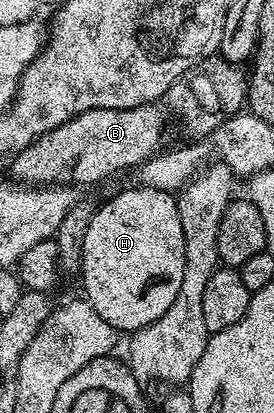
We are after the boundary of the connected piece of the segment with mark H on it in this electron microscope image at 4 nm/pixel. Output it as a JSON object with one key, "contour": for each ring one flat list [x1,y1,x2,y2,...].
{"contour":[[137,184,136,189,124,189,121,193,116,193,104,206,97,208,90,219,90,227,86,227,86,243,82,243,82,263,80,264,79,276,84,277,84,293,88,304,106,319,118,331,135,331,154,323,166,312,166,307,174,303,174,295,178,295,178,287,182,287,182,267,184,266,184,256,186,247,184,246,184,236,182,235,182,219,178,219,178,207,176,206,176,197,173,194,162,191,161,189,152,189,149,185]]}

